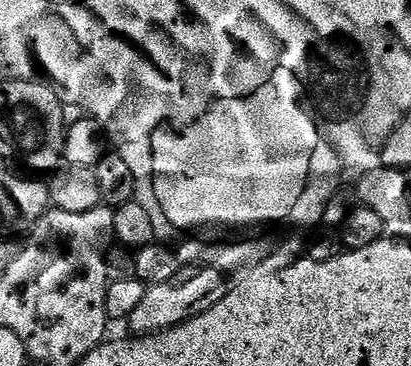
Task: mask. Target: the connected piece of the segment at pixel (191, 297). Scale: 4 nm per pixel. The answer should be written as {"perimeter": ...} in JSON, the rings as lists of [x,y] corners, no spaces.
{"perimeter":[[[180,267],[179,273],[173,278],[169,278],[169,282],[161,282],[161,286],[148,288],[145,298],[141,298],[137,310],[133,310],[131,315],[129,327],[132,328],[132,333],[150,336],[197,318],[197,314],[205,314],[205,310],[213,310],[213,306],[217,306],[217,302],[221,302],[221,298],[225,298],[225,294],[229,290],[227,280],[228,277],[215,268]]]}

